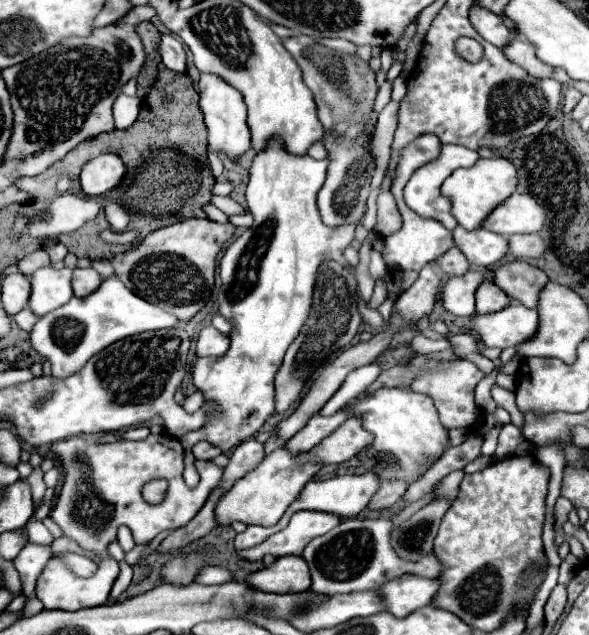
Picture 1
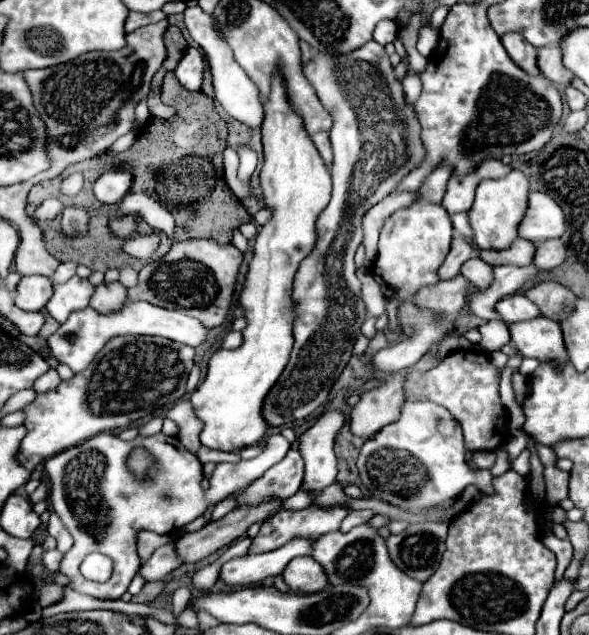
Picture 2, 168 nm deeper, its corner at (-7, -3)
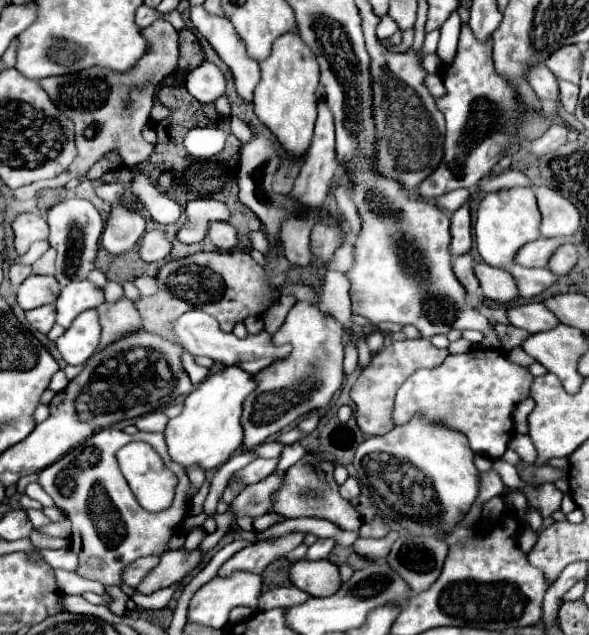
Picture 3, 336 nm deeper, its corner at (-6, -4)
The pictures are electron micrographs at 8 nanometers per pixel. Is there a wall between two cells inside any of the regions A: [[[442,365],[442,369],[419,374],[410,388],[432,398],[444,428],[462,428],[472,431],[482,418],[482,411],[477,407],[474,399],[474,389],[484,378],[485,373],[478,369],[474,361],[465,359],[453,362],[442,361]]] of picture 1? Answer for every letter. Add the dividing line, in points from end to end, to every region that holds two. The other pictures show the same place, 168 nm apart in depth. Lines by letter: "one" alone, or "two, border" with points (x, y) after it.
A: one

